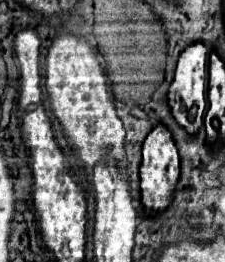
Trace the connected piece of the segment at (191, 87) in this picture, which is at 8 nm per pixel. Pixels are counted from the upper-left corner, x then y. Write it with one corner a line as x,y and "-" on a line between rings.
199,41
195,45
189,45
179,57
175,79
167,93
167,105
171,109
171,115
191,137
197,137
199,131
203,129
203,119
205,119
205,109
207,109
207,69
209,69
207,57
209,57
207,45

